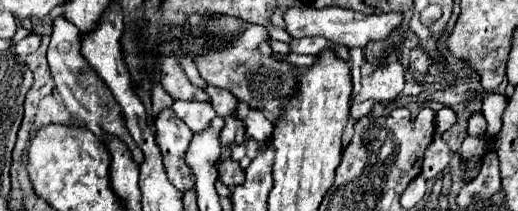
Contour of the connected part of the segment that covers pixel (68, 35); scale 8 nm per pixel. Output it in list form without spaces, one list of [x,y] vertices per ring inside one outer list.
[[[64,16],[54,18],[52,40],[48,46],[48,66],[50,66],[50,74],[54,78],[56,90],[74,120],[84,122],[86,128],[92,130],[96,136],[102,136],[102,132],[118,136],[132,150],[134,160],[142,162],[142,152],[136,146],[136,142],[132,140],[130,132],[126,130],[122,114],[120,114],[120,106],[116,104],[110,88],[104,84],[104,80],[100,80],[100,76],[96,76],[94,70],[90,70],[88,60],[84,60],[84,56],[80,54],[80,36],[78,34],[80,32],[74,28],[74,24],[66,22]]]

